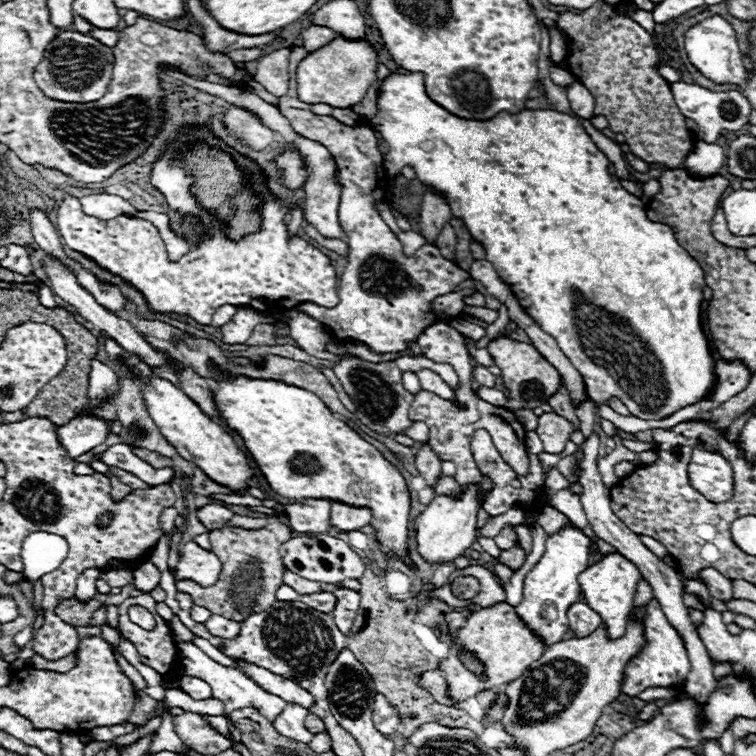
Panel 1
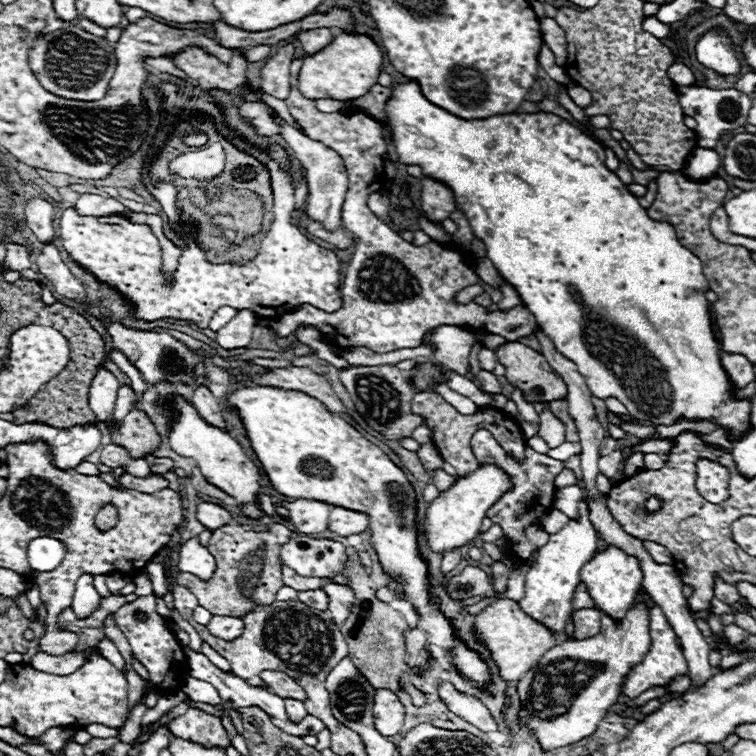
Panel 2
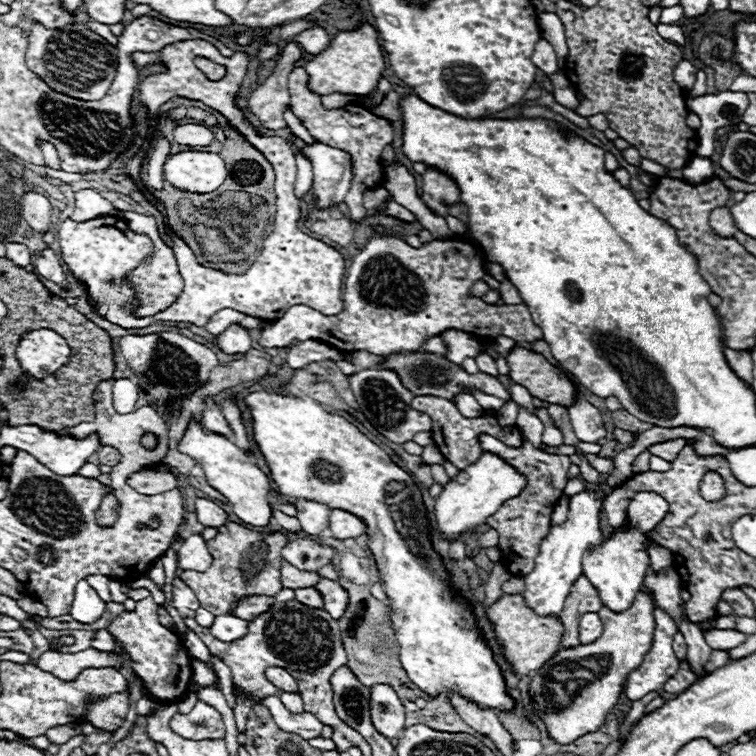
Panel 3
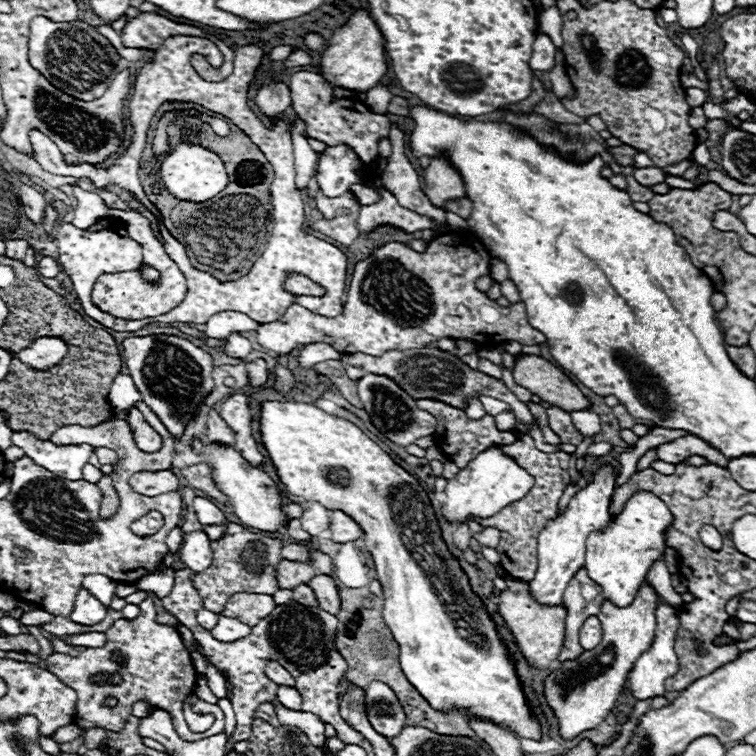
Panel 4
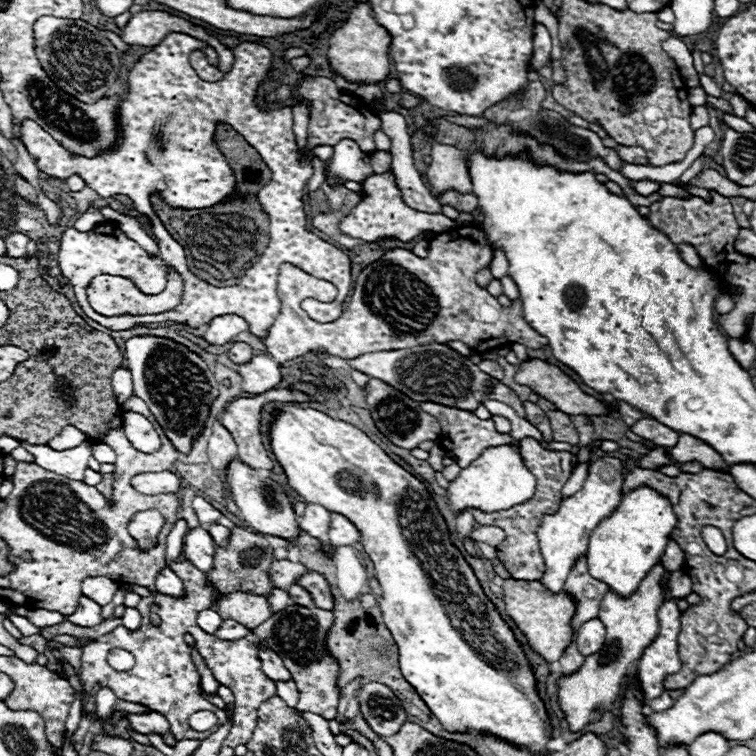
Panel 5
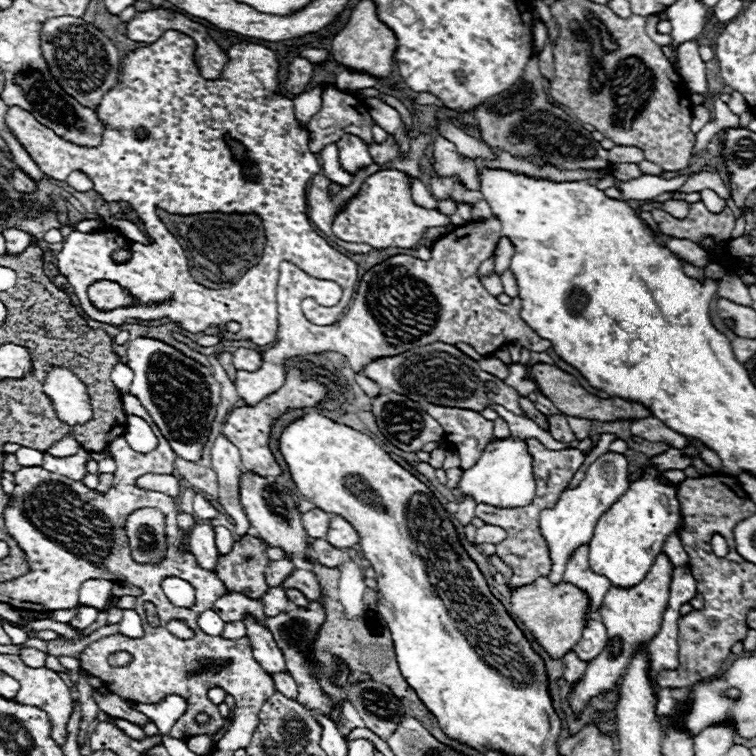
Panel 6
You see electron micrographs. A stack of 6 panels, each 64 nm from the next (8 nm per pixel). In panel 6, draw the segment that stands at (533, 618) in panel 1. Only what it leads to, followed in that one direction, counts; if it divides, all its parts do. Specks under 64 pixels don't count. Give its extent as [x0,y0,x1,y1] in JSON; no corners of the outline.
[540,452,628,584]

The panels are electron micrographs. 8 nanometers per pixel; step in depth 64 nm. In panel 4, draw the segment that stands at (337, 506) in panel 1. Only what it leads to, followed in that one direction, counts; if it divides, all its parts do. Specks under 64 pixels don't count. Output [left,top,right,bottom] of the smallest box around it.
[330,510,364,542]

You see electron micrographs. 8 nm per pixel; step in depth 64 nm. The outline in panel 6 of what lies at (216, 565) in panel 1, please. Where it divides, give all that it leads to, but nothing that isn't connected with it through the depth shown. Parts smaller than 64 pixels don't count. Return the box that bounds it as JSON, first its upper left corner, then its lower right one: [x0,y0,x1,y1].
[186,524,218,570]

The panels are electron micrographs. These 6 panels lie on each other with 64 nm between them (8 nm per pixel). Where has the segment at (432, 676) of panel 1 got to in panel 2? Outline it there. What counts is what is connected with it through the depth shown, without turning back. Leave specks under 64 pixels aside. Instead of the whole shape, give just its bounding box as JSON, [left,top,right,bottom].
[438,682,498,730]

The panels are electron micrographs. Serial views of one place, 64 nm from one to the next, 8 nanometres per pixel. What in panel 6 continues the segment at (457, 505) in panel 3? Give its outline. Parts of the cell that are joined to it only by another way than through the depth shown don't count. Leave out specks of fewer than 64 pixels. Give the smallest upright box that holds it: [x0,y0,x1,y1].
[456,438,536,508]

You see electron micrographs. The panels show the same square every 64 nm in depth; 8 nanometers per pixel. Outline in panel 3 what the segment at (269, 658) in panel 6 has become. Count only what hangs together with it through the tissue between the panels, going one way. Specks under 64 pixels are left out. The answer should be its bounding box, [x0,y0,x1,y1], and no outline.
[266,668,300,694]

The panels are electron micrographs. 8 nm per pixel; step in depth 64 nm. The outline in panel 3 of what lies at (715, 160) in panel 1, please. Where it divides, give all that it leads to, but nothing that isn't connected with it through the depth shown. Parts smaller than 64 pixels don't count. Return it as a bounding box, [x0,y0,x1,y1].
[682,156,714,184]

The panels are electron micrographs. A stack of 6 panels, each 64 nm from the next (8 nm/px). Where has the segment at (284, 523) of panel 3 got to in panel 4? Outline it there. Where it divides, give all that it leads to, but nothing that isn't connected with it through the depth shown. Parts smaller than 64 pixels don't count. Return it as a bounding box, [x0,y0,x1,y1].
[286,518,311,543]

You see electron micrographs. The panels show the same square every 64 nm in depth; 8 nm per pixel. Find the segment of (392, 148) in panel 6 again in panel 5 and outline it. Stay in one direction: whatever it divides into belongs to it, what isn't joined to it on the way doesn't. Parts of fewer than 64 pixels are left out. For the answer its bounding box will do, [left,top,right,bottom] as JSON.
[370,152,390,174]

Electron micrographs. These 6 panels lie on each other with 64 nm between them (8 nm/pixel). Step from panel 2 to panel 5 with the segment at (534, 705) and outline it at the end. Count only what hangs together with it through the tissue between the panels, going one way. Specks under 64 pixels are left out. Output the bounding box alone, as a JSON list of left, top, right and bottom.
[556,562,668,732]

